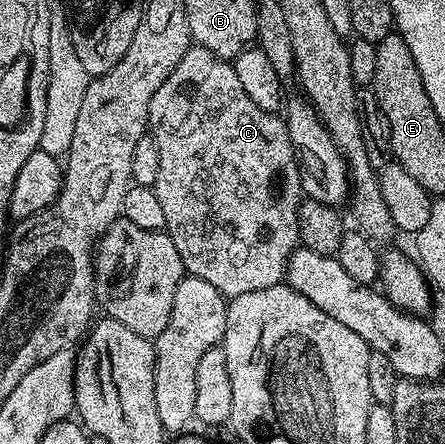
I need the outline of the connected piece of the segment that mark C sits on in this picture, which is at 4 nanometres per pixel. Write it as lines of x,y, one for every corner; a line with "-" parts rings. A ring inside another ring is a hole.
192,46
186,54
182,54
178,66
174,66
166,82
162,82
158,90
154,90
154,98
150,98
148,111
148,132
154,138
154,142
158,142
158,178
154,187
158,194
158,202
162,202
162,214
166,214
163,231
167,232
174,242
178,254
182,254
185,273
210,282
210,286
214,286
214,290
221,292
225,298
250,294
250,290
266,290
266,286
281,283
288,271
288,259
300,244
298,206
302,199
300,161
296,158
296,147
290,142
287,123
277,113
262,110
262,106
250,99
246,90
242,90
242,82
238,82
238,74
232,69
229,61
214,55
210,50

